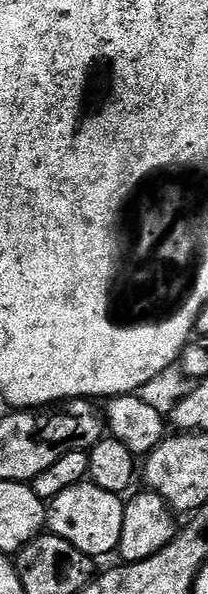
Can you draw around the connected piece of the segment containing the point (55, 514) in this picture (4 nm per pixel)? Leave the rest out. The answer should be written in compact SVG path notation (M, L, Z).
M84 481L73 485L69 489L65 489L65 493L61 493L55 499L50 500L47 509L47 527L49 528L50 534L69 541L69 545L81 549L81 553L92 557L107 555L110 551L112 554L118 552L119 542L121 541L121 525L125 521L123 504L124 500L120 496L101 489L96 483Z

